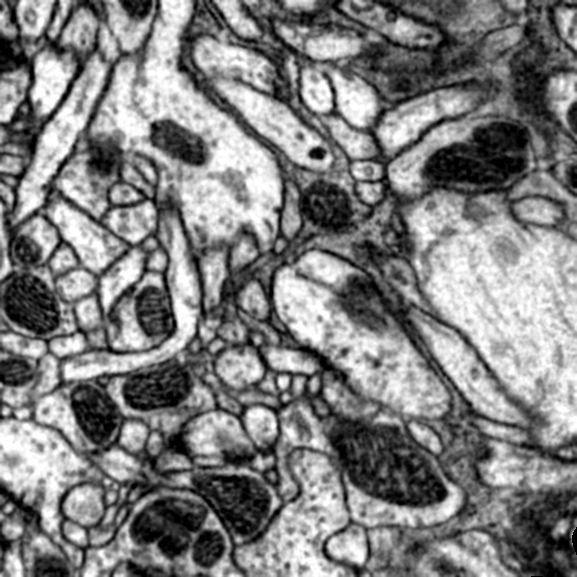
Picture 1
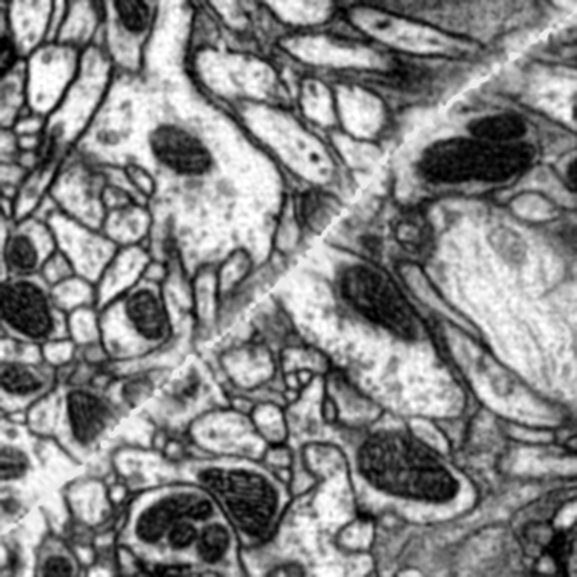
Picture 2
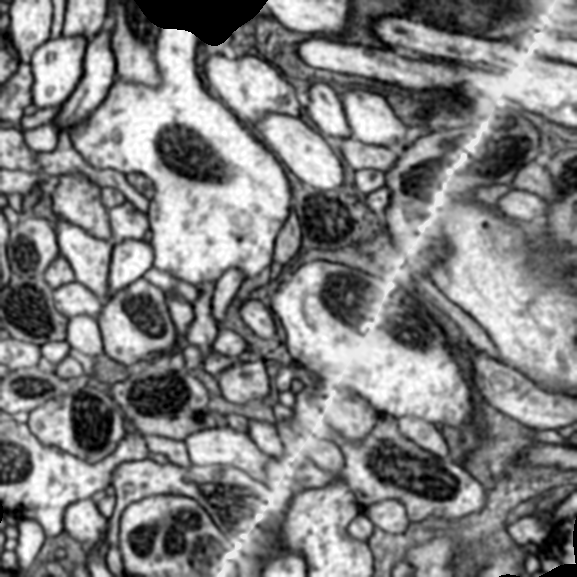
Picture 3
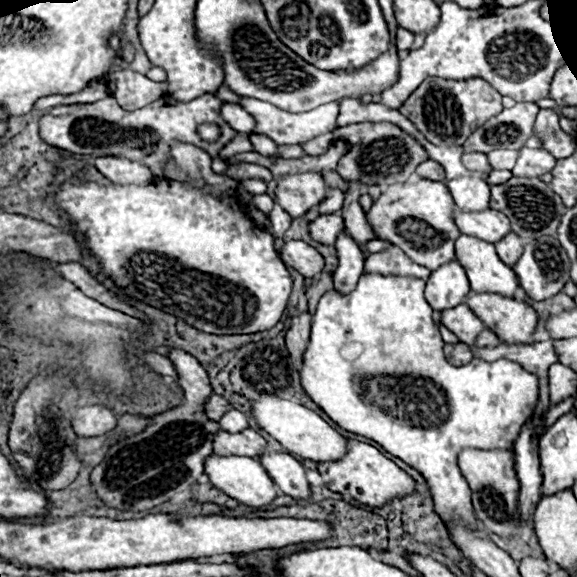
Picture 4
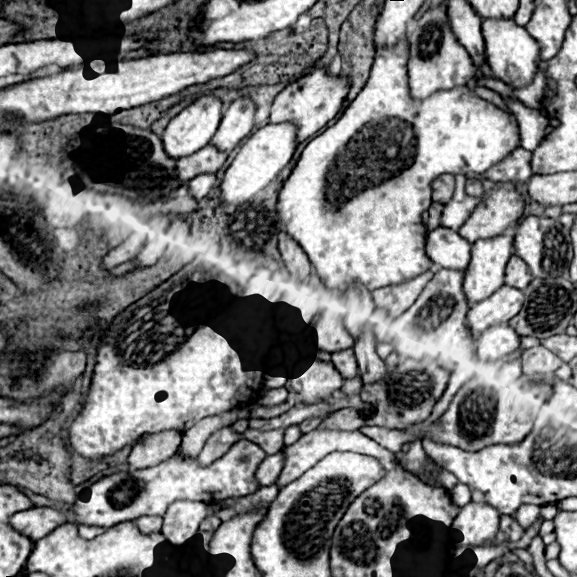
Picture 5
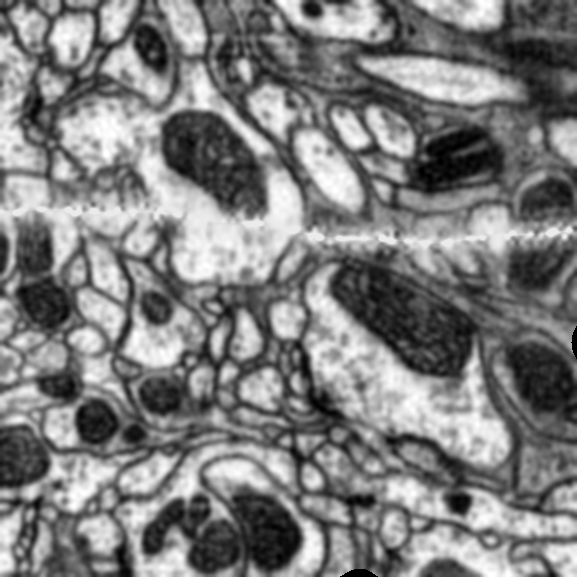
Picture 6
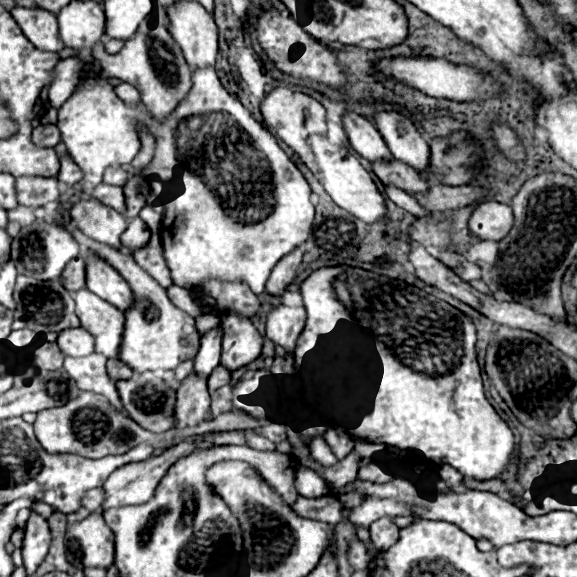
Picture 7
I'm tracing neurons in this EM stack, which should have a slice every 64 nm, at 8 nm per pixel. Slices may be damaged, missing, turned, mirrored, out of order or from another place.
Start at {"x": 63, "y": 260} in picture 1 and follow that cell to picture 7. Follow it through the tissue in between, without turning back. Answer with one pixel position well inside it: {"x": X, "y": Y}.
{"x": 74, "y": 277}

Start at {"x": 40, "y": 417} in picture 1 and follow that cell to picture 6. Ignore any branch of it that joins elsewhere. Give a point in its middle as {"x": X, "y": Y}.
{"x": 94, "y": 422}

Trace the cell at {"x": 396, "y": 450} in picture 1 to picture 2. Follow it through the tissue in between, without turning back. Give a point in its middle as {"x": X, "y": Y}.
{"x": 390, "y": 471}

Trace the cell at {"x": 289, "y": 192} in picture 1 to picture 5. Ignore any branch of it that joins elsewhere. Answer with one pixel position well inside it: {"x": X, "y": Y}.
{"x": 291, "y": 255}

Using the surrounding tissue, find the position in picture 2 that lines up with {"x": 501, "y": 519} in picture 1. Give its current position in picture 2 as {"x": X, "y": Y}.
{"x": 507, "y": 514}

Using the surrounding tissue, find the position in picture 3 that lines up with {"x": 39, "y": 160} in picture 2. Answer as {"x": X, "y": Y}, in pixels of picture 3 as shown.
{"x": 41, "y": 162}

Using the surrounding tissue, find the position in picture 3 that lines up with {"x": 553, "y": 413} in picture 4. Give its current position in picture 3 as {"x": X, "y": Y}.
{"x": 63, "y": 105}

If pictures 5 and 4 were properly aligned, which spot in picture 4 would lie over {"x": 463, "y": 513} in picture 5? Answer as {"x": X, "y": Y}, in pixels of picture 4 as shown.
{"x": 404, "y": 19}

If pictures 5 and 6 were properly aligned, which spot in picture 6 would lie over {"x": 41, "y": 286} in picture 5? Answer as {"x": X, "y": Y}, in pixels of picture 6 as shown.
{"x": 533, "y": 290}

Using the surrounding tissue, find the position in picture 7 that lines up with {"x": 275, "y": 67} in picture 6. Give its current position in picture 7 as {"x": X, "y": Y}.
{"x": 281, "y": 67}

